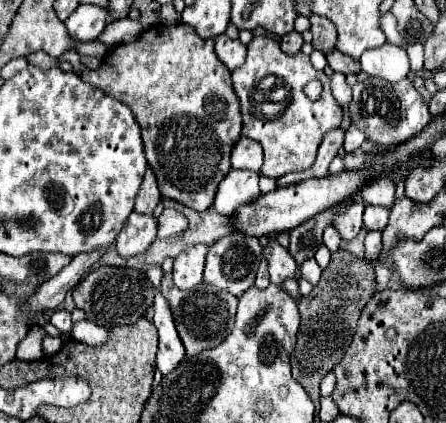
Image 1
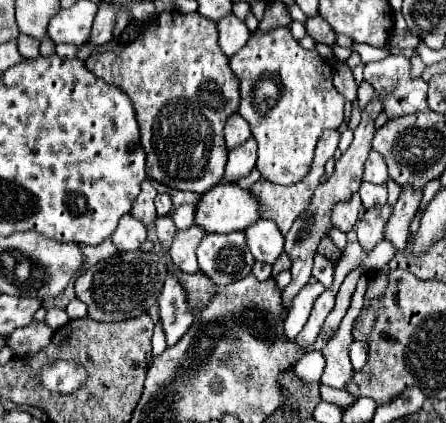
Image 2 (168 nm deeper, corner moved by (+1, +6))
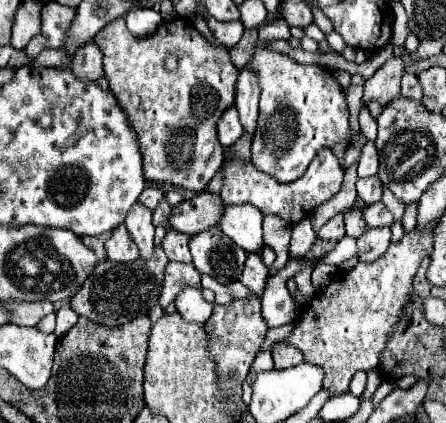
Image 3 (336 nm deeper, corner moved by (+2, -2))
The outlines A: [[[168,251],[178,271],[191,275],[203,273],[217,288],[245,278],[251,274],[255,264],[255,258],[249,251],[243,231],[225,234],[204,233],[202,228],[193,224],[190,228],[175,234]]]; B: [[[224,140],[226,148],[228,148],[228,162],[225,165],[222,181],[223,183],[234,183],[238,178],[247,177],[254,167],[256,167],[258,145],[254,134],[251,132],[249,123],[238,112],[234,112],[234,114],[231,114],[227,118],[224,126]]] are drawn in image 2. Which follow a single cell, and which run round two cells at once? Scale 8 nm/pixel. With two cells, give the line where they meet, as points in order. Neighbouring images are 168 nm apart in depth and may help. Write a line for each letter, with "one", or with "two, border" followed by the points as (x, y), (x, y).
A: two, border (206, 233), (198, 243), (195, 251), (200, 272)
B: two, border (251, 132), (244, 142), (228, 150)

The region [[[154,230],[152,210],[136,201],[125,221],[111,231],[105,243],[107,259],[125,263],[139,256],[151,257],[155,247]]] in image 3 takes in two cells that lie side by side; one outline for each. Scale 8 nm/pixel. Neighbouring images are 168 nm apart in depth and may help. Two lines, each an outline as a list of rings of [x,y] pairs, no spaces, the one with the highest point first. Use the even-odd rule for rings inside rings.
[[[136,201],[123,224],[130,232],[130,235],[132,235],[136,246],[138,246],[140,256],[142,258],[151,257],[155,247],[155,227],[153,225],[152,210]]]
[[[123,223],[111,231],[105,250],[107,259],[118,263],[132,262],[140,256],[138,246]]]

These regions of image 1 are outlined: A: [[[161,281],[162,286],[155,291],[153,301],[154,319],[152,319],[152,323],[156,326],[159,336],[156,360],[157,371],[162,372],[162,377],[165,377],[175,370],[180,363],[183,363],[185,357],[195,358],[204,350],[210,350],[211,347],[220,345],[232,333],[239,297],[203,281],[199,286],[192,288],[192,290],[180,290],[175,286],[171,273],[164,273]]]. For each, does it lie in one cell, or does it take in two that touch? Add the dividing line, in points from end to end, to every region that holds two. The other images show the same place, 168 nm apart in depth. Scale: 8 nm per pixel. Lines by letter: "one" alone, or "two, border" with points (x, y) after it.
A: two, border (158, 290), (169, 306), (185, 356)

